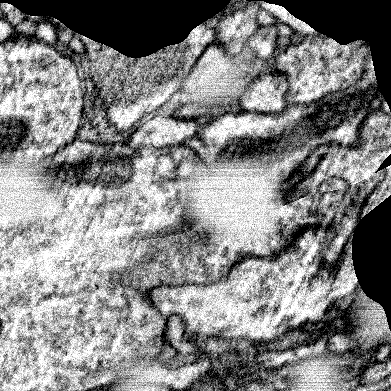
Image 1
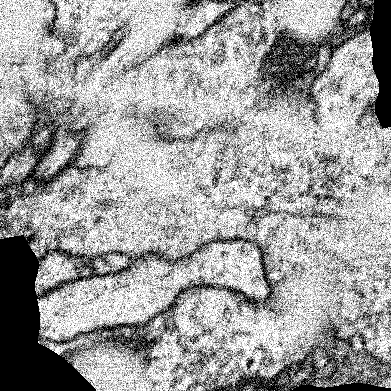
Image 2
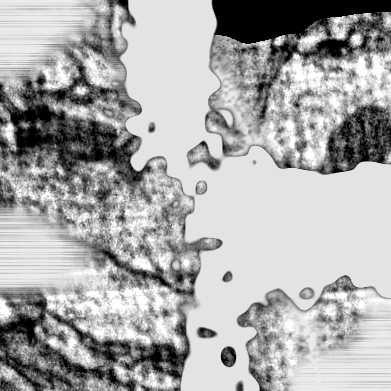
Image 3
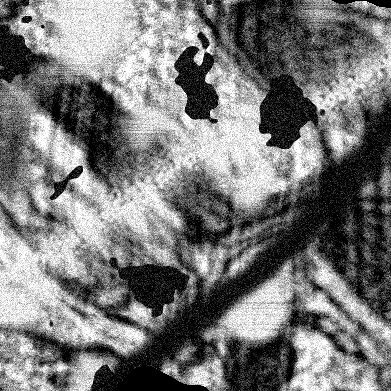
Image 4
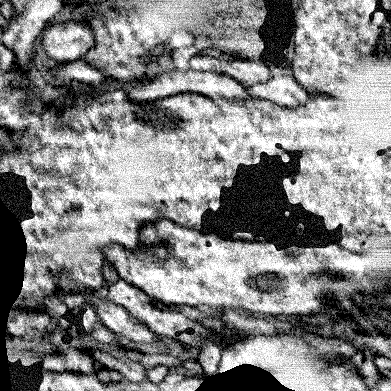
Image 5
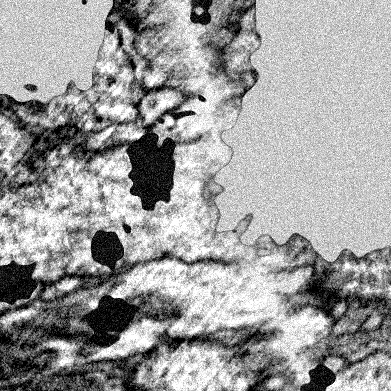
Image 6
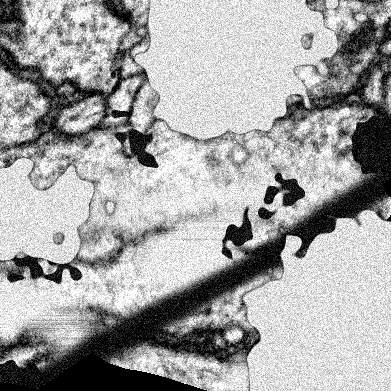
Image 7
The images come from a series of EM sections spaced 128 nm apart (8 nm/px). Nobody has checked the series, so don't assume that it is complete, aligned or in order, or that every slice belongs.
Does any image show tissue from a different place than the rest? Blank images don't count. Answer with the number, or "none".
4

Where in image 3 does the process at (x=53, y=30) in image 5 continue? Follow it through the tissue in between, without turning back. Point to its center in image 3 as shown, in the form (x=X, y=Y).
(x=52, y=69)

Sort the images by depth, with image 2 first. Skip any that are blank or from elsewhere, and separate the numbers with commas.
2, 7, 6, 5, 3, 1

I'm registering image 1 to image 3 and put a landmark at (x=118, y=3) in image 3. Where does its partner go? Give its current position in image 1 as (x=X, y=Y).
(x=226, y=24)

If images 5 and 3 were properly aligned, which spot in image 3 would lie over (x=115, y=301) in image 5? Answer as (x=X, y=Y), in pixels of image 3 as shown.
(x=46, y=333)

